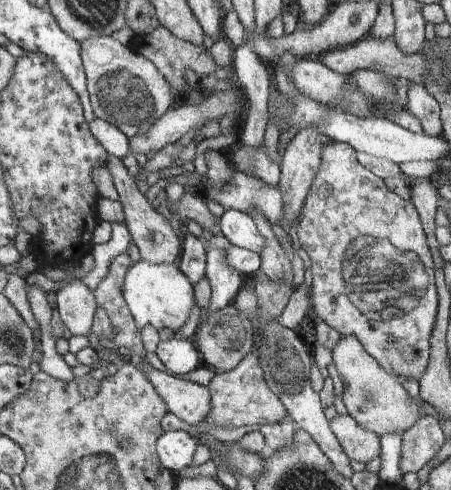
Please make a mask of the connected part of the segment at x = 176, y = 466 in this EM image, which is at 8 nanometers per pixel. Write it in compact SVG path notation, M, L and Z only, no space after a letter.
M169 431L161 434L157 450L166 468L177 473L178 470L193 464L199 444L197 438L187 431Z

